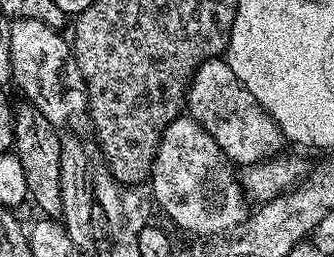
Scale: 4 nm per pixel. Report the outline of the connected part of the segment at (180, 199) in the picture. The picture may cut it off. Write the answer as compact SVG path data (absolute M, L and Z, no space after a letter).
M189 116L176 117L166 125L158 139L158 149L154 152L154 165L150 167L148 182L154 185L154 198L162 205L163 212L180 229L191 230L194 236L225 236L237 230L248 217L248 198L235 167L218 147L216 140L212 140L202 125Z

